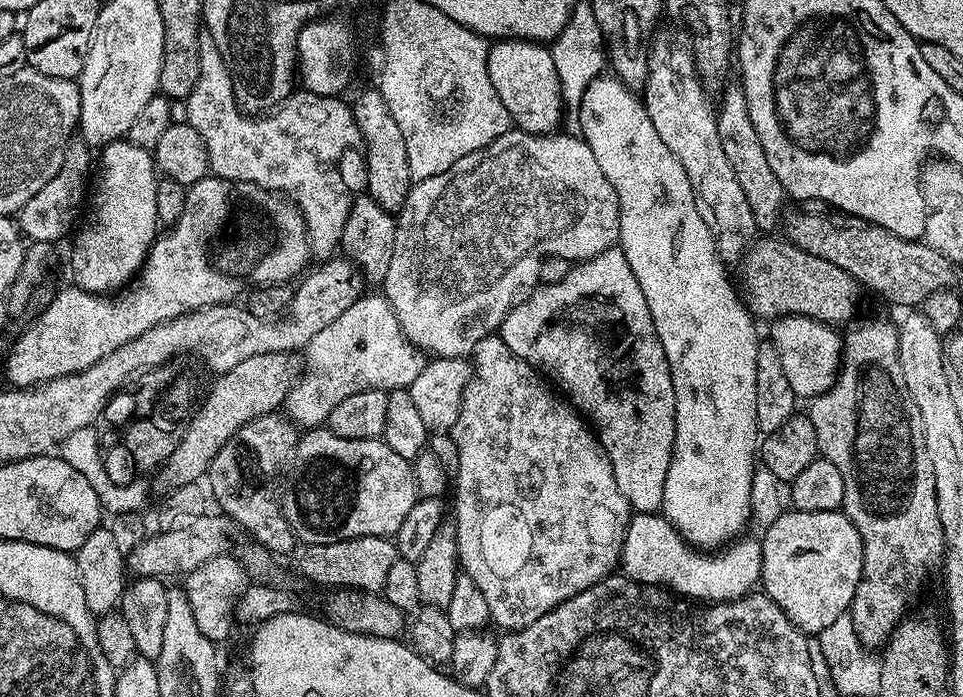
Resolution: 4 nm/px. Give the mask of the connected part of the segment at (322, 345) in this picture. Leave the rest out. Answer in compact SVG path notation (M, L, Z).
M365 294L361 296L350 310L345 310L340 317L334 318L326 330L318 330L306 349L306 371L297 380L296 385L288 391L288 399L284 401L282 408L287 419L304 430L311 430L327 425L330 418L330 410L342 402L342 398L350 398L350 394L370 390L371 388L407 388L412 385L414 378L422 374L426 360L412 343L406 338L390 302L382 294Z

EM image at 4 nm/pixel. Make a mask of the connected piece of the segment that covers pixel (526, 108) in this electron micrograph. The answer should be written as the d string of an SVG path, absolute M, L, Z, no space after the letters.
M500 38L489 47L488 69L490 80L494 82L498 98L502 98L502 106L510 114L513 125L521 132L529 132L535 136L547 136L555 133L560 119L566 113L564 95L560 93L558 70L554 68L554 58L551 51L543 43L523 38Z

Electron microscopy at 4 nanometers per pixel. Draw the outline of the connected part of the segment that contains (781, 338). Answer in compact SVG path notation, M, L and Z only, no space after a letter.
M781 316L771 325L772 336L770 342L774 350L778 350L778 358L782 362L782 371L790 381L790 390L794 390L797 398L815 398L821 396L836 381L840 372L842 359L842 336L833 325L824 324L821 320L811 320L809 316Z

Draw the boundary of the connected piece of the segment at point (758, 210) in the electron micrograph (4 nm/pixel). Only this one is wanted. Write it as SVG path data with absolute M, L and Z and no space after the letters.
M732 83L727 85L729 88L724 101L718 104L718 139L722 142L722 151L726 153L730 167L734 169L734 178L738 178L738 186L742 186L742 194L746 194L746 202L750 202L757 229L768 234L784 212L786 193L782 182L778 182L778 174L774 174L774 170L770 170L770 162L766 162L766 150L762 150L762 142L758 142L758 130L754 130L754 122L750 122L750 110L746 106L741 85Z

